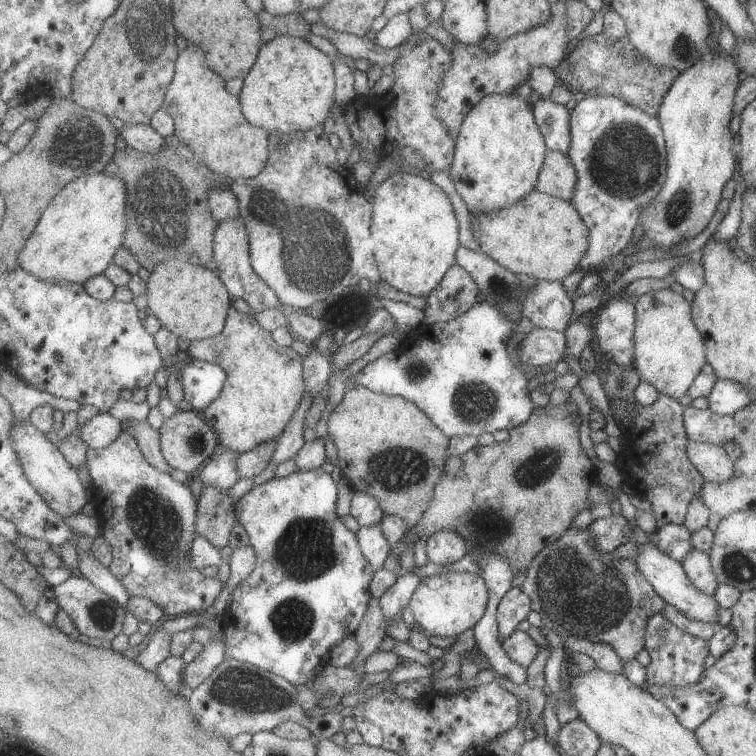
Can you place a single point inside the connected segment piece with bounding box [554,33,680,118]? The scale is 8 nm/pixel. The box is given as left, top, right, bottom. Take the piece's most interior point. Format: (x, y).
(595, 66)

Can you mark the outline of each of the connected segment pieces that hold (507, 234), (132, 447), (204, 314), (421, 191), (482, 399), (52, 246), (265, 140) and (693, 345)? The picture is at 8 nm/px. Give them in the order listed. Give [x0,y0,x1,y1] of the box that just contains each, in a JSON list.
[[472,190,589,281],[87,431,226,617],[147,260,234,342],[372,172,461,297],[352,301,535,439],[21,172,127,285],[163,44,270,181],[633,288,706,399]]

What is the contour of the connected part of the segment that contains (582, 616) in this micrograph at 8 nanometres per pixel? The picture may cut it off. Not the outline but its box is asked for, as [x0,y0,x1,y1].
[521,527,667,664]

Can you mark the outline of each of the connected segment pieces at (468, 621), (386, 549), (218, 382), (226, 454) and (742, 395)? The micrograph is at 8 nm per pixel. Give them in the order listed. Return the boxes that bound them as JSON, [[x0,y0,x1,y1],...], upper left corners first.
[[409,569,489,637],[356,524,393,572],[167,352,227,413],[198,445,241,492],[707,380,751,415]]

